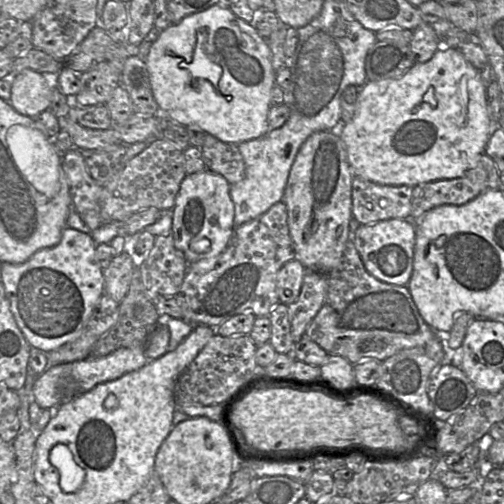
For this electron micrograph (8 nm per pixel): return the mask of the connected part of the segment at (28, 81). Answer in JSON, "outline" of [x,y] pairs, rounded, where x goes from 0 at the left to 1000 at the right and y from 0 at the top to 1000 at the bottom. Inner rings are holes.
{"outline":[[[52,137],[22,155],[20,206],[44,228],[71,234],[95,218],[101,204],[105,157]]]}

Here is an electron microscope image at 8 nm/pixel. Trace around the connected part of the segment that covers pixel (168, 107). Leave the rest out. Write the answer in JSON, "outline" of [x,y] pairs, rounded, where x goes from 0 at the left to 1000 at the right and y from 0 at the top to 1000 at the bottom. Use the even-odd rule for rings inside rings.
{"outline":[[[429,8],[405,22],[365,34],[351,48],[339,48],[319,62],[312,79],[300,89],[294,109],[288,113],[288,127],[296,145],[304,192],[313,212],[329,220],[337,236],[351,240],[359,248],[389,246],[409,266],[419,266],[442,282],[466,286],[514,274],[536,260],[530,230],[538,212],[540,175],[548,169],[548,145],[538,127],[538,103],[530,79],[522,77],[498,48],[470,34],[456,18],[440,16]]]}

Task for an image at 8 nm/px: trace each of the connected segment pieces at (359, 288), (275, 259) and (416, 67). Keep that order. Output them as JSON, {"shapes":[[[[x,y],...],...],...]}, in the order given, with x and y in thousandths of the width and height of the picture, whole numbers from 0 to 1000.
{"shapes":[[[[698,474],[690,476],[685,494],[677,512],[675,524],[657,536],[655,540],[639,540],[647,546],[651,577],[647,585],[647,593],[643,597],[641,607],[627,623],[627,627],[619,633],[613,645],[607,651],[603,667],[613,671],[615,675],[629,681],[639,692],[643,692],[653,704],[673,704],[688,712],[696,722],[708,722],[726,712],[748,712],[752,716],[762,716],[764,712],[780,706],[782,702],[794,698],[802,692],[813,690],[837,690],[841,700],[863,714],[865,718],[881,718],[887,712],[887,688],[881,675],[873,673],[861,659],[861,655],[839,635],[835,629],[817,587],[808,571],[808,567],[788,567],[780,563],[770,563],[746,554],[742,548],[732,544],[724,534],[714,506],[702,486]]],[[[554,399],[526,423],[468,450],[438,504],[373,526],[357,575],[345,587],[361,615],[363,635],[381,645],[431,651],[454,631],[484,619],[498,619],[508,629],[534,627],[536,617],[554,601],[548,581],[552,540],[565,522],[581,514],[585,496],[571,452],[569,413]]],[[[889,95],[883,99],[867,99],[847,123],[821,125],[794,155],[726,161],[726,165],[712,175],[708,214],[702,232],[688,244],[677,244],[669,260],[687,292],[688,315],[698,337],[698,355],[700,349],[706,347],[756,367],[804,367],[821,371],[847,361],[921,349],[923,343],[938,331],[938,325],[962,304],[970,274],[982,260],[982,250],[970,234],[964,173],[950,143],[925,119],[911,99]]]]}

